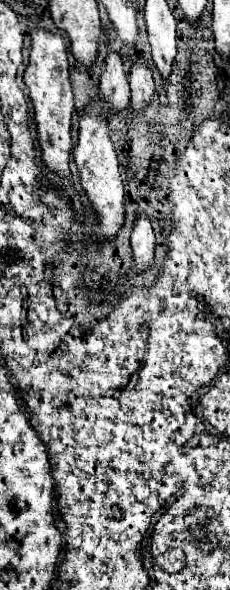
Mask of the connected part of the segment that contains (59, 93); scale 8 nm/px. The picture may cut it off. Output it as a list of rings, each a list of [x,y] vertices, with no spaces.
[[[47,30],[31,32],[33,46],[29,64],[25,68],[25,86],[33,102],[33,118],[37,124],[37,142],[41,148],[41,160],[45,168],[61,178],[69,178],[69,154],[71,154],[71,116],[73,116],[73,92],[69,82],[67,46],[65,40]]]

